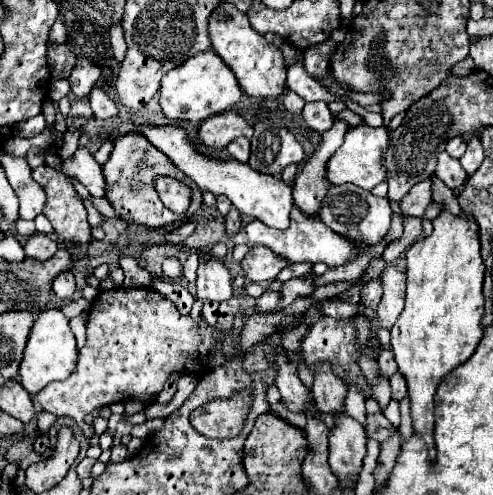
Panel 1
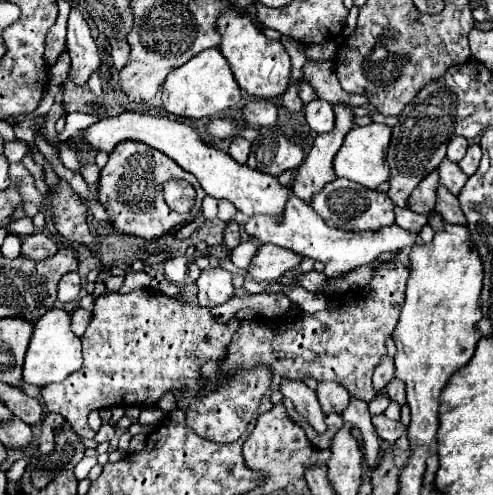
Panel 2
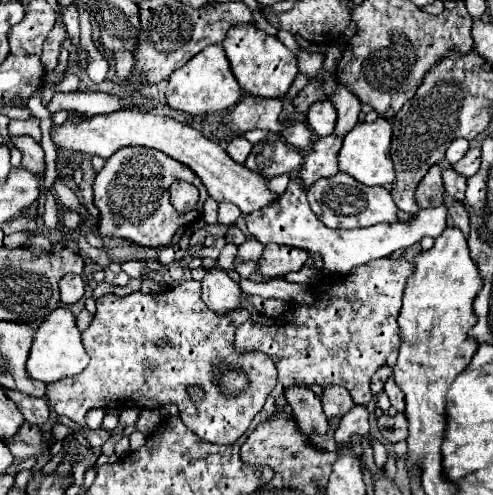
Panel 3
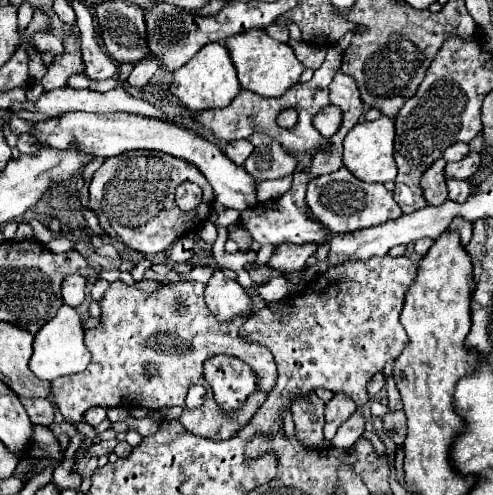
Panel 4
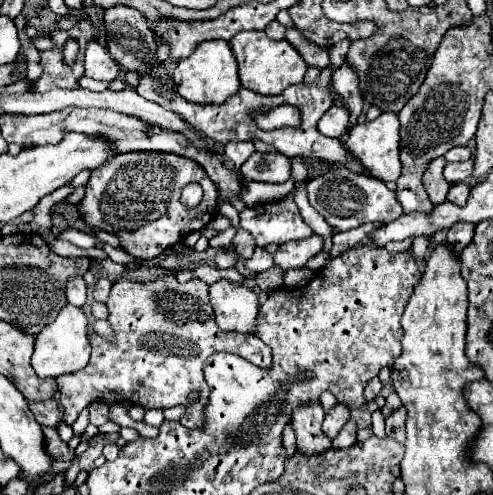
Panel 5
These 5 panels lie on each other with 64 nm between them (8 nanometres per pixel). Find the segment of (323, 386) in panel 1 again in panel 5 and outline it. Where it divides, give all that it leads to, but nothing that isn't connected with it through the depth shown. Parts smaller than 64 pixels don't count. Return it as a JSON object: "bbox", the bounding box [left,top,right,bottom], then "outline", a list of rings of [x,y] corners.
{"bbox":[322,404,348,438],"outline":[[[338,404],[336,408],[332,408],[330,412],[326,412],[326,418],[322,422],[322,432],[328,436],[328,438],[336,438],[340,434],[340,430],[346,426],[348,422],[348,406],[342,406]]]}

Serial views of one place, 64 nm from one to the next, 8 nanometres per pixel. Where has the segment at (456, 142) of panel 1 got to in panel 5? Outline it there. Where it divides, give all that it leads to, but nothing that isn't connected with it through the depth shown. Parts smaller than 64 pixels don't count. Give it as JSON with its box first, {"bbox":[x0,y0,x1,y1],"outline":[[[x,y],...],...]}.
{"bbox":[444,146,472,162],"outline":[[[456,146],[456,148],[452,148],[452,150],[448,150],[446,154],[444,154],[444,158],[448,160],[448,162],[464,162],[464,160],[468,160],[472,156],[472,152],[470,152],[470,148],[466,148],[466,146]]]}

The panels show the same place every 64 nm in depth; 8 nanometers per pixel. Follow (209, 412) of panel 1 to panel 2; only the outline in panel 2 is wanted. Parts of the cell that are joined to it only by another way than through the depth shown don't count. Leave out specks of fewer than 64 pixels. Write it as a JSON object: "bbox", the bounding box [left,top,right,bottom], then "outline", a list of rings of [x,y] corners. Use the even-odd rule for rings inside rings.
{"bbox":[42,284,272,444],"outline":[[[196,284],[184,286],[180,298],[172,298],[148,288],[134,290],[130,294],[102,294],[94,302],[92,322],[82,336],[84,364],[80,372],[68,376],[68,380],[62,380],[60,384],[48,384],[42,388],[42,402],[46,404],[48,412],[62,414],[72,424],[76,434],[92,438],[94,430],[88,426],[88,414],[92,410],[114,406],[146,408],[154,406],[164,394],[172,392],[178,400],[178,408],[186,412],[186,426],[192,428],[198,436],[216,444],[236,442],[246,432],[246,426],[254,418],[264,392],[272,384],[272,368],[268,368],[268,364],[254,364],[252,368],[232,370],[230,374],[220,372],[228,356],[232,334],[236,328],[240,328],[240,322],[242,320],[238,316],[228,322],[218,322],[208,308],[198,304]],[[210,384],[218,384],[216,390],[206,390]]]}

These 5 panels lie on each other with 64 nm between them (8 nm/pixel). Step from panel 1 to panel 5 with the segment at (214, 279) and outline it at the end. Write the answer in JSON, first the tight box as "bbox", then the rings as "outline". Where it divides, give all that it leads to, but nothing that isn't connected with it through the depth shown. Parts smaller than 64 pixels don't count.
{"bbox":[210,280,258,336],"outline":[[[220,280],[210,286],[210,304],[220,330],[254,336],[258,324],[258,296],[254,290]]]}

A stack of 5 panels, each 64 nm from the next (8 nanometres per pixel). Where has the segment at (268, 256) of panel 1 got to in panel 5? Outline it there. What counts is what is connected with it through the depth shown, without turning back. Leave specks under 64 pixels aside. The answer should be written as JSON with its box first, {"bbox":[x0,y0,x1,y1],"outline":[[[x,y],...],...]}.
{"bbox":[274,234,324,270],"outline":[[[312,234],[310,238],[282,244],[282,246],[276,250],[276,254],[274,254],[274,262],[276,262],[276,266],[280,266],[282,270],[304,268],[306,262],[308,262],[312,256],[316,256],[322,248],[324,248],[324,238],[318,236],[318,234]]]}

